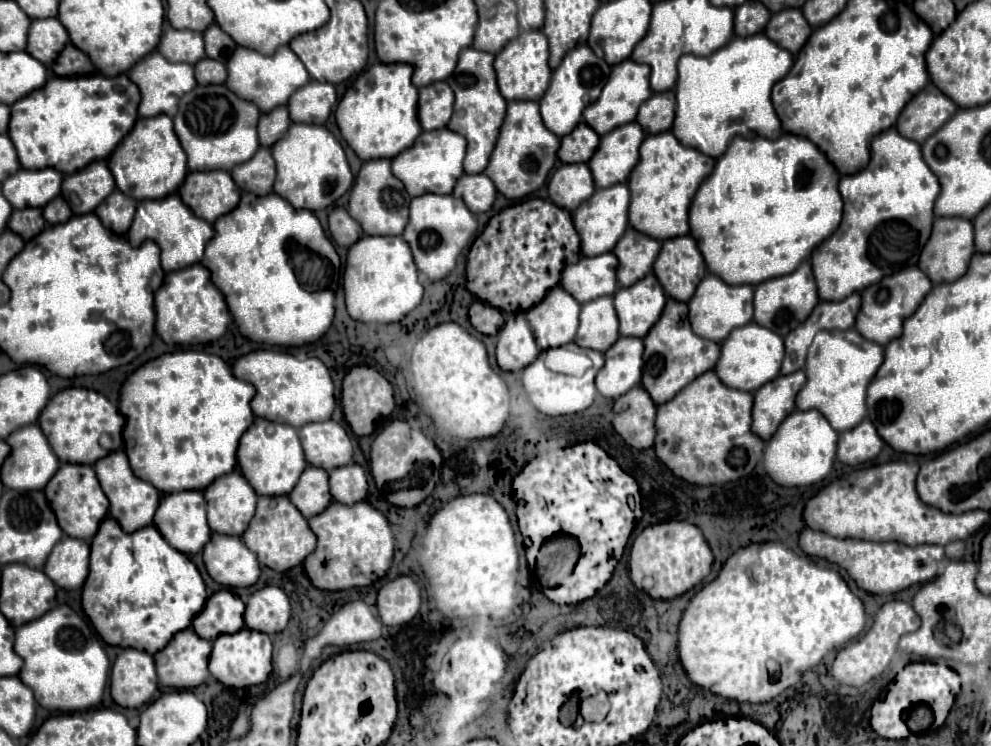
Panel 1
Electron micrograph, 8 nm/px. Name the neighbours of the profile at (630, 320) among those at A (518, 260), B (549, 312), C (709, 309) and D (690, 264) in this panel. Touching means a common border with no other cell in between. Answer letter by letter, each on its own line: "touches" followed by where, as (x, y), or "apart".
A: apart
B: apart
C: apart
D: touches (660, 284)

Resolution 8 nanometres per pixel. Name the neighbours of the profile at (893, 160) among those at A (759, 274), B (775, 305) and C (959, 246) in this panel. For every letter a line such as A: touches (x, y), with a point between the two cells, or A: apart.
A: touches (840, 220)
B: touches (814, 280)
C: touches (927, 240)

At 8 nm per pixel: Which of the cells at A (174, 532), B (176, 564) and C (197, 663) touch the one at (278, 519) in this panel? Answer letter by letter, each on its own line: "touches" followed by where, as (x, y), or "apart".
A: apart
B: apart
C: apart

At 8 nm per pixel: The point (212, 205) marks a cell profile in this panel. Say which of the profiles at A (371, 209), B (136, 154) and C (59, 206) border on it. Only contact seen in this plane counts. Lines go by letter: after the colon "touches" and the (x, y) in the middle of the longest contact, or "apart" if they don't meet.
A: apart
B: touches (182, 182)
C: apart

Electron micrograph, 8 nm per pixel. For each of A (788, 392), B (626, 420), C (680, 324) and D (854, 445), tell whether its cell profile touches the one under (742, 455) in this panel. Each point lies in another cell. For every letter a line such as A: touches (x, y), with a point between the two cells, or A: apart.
A: touches (751, 419)
B: touches (654, 428)
C: touches (685, 385)
D: apart

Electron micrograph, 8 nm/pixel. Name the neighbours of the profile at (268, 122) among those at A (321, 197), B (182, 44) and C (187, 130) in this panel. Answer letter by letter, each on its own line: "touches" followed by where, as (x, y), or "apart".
A: touches (281, 137)
B: apart
C: touches (257, 131)

